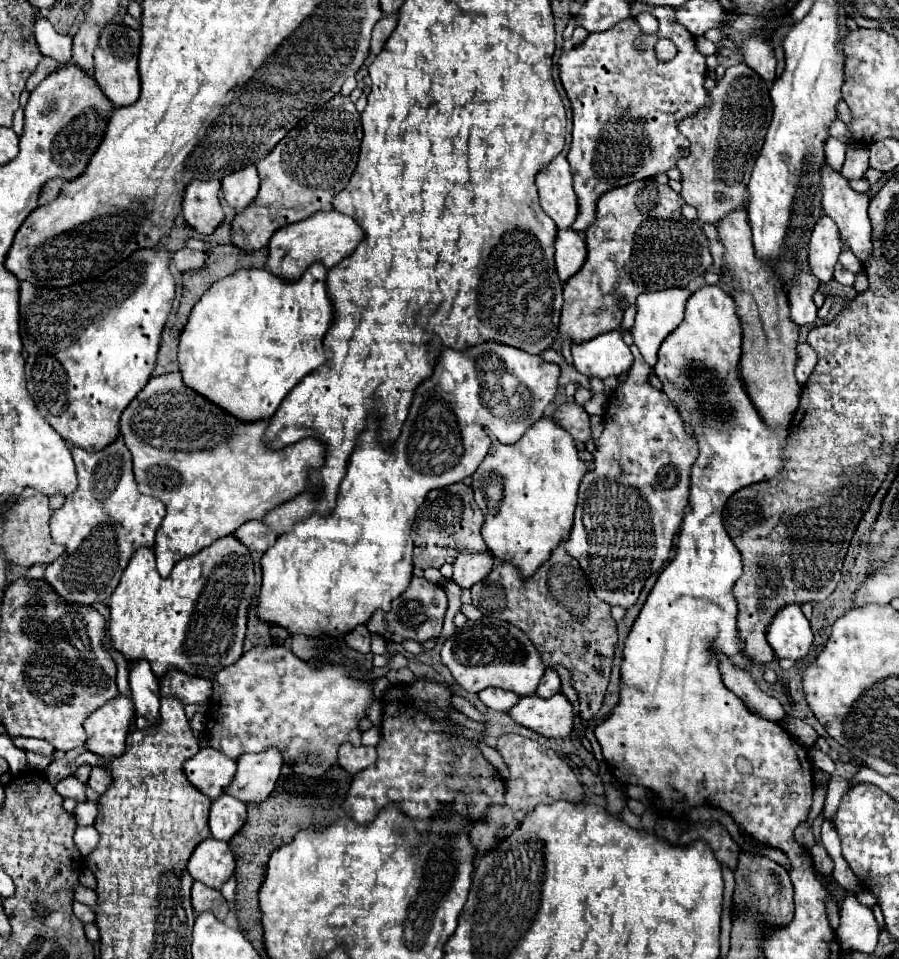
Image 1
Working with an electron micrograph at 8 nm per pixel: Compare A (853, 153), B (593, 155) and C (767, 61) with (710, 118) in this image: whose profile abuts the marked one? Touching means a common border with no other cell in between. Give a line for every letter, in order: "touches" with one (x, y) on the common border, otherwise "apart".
A: apart
B: touches (685, 135)
C: touches (756, 73)

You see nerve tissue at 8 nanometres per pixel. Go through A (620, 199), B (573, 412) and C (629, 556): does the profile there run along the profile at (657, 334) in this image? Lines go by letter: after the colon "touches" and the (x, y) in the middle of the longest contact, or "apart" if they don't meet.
A: touches (661, 289)
B: apart
C: touches (642, 355)

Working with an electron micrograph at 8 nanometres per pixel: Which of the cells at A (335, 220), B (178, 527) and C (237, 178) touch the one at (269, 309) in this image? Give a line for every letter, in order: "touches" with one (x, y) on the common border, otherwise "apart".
A: touches (301, 275)
B: touches (216, 403)
C: apart

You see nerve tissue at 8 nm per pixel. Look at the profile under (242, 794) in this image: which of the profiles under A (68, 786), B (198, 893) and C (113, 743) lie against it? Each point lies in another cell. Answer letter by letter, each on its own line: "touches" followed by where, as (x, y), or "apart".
A: apart
B: apart
C: apart

